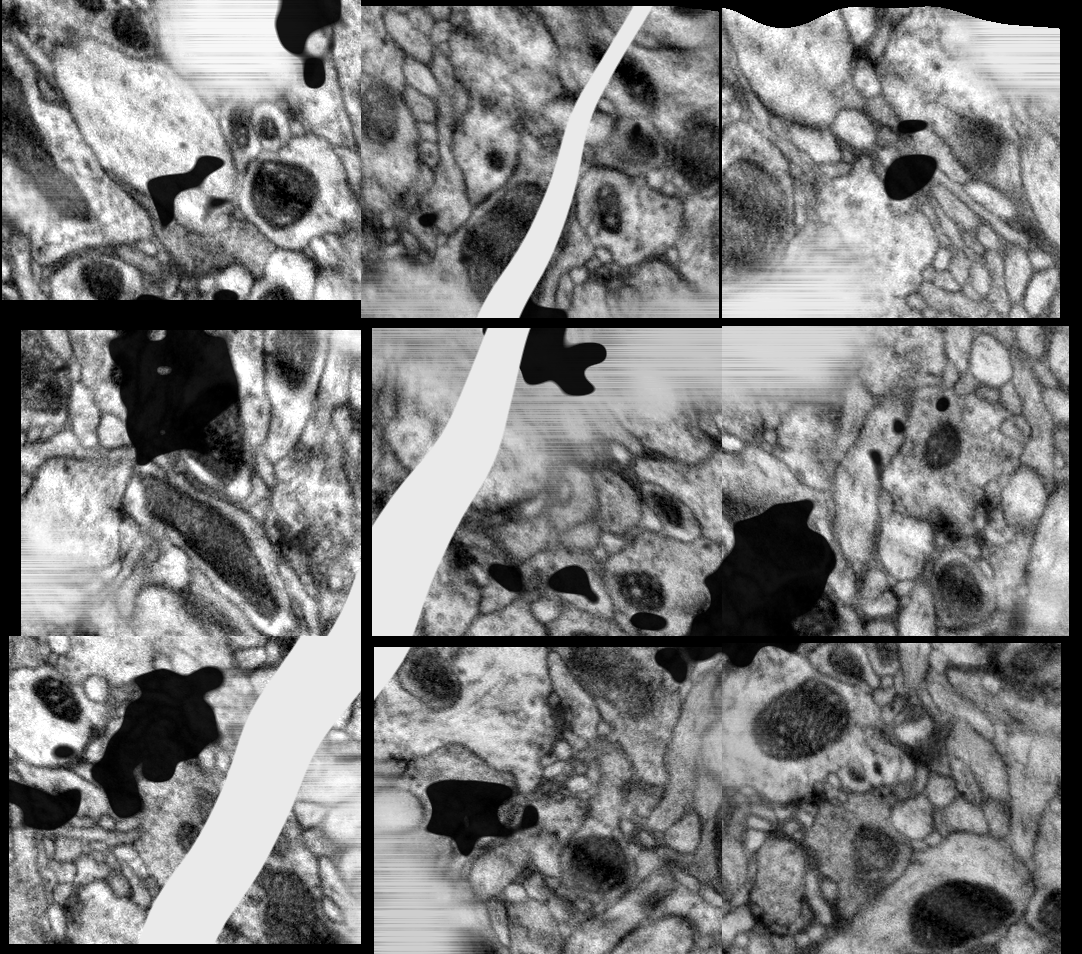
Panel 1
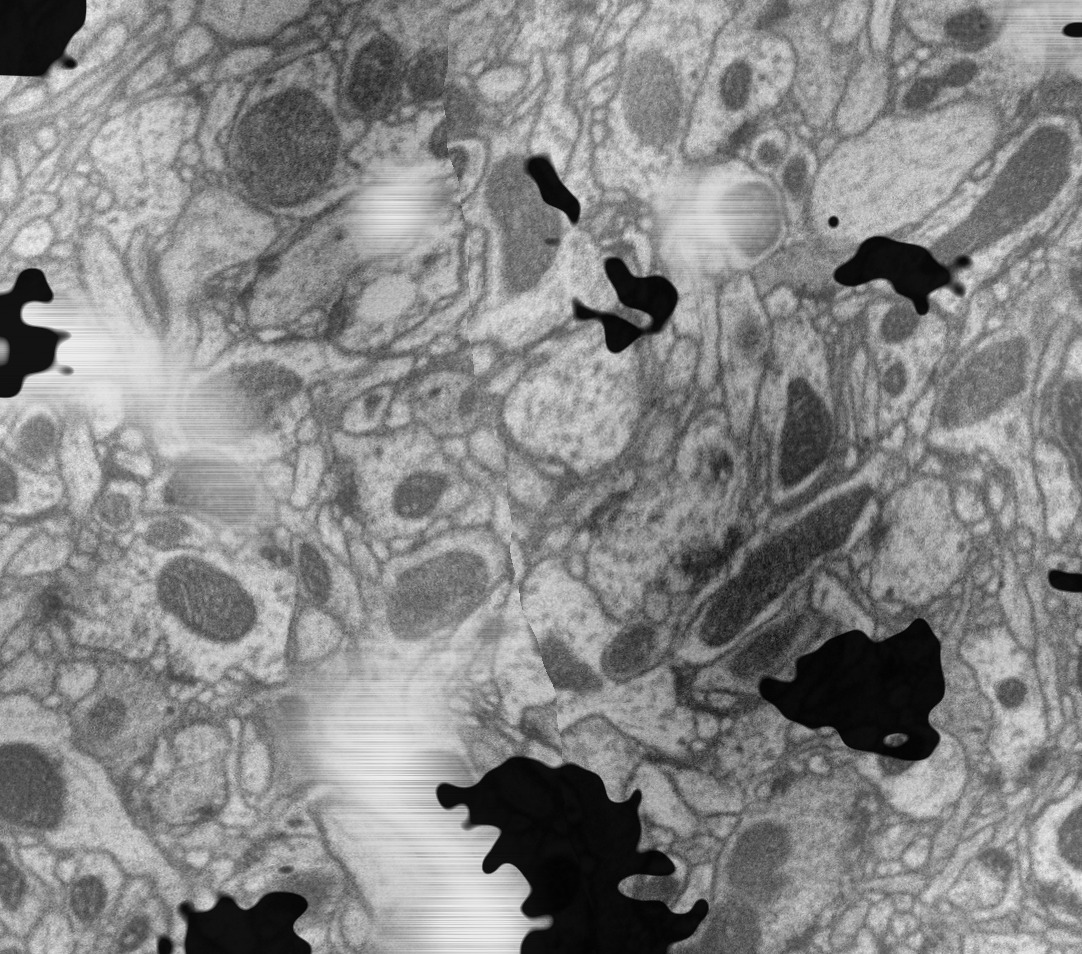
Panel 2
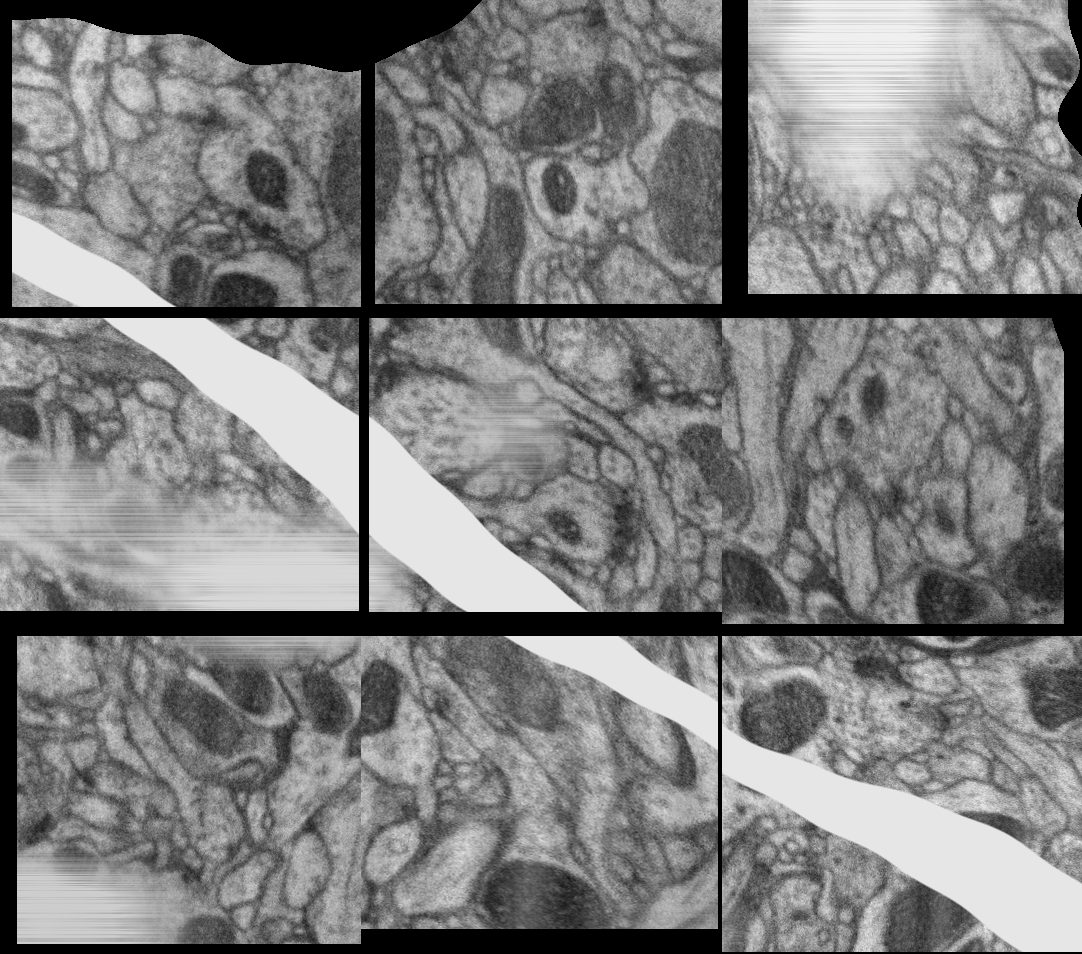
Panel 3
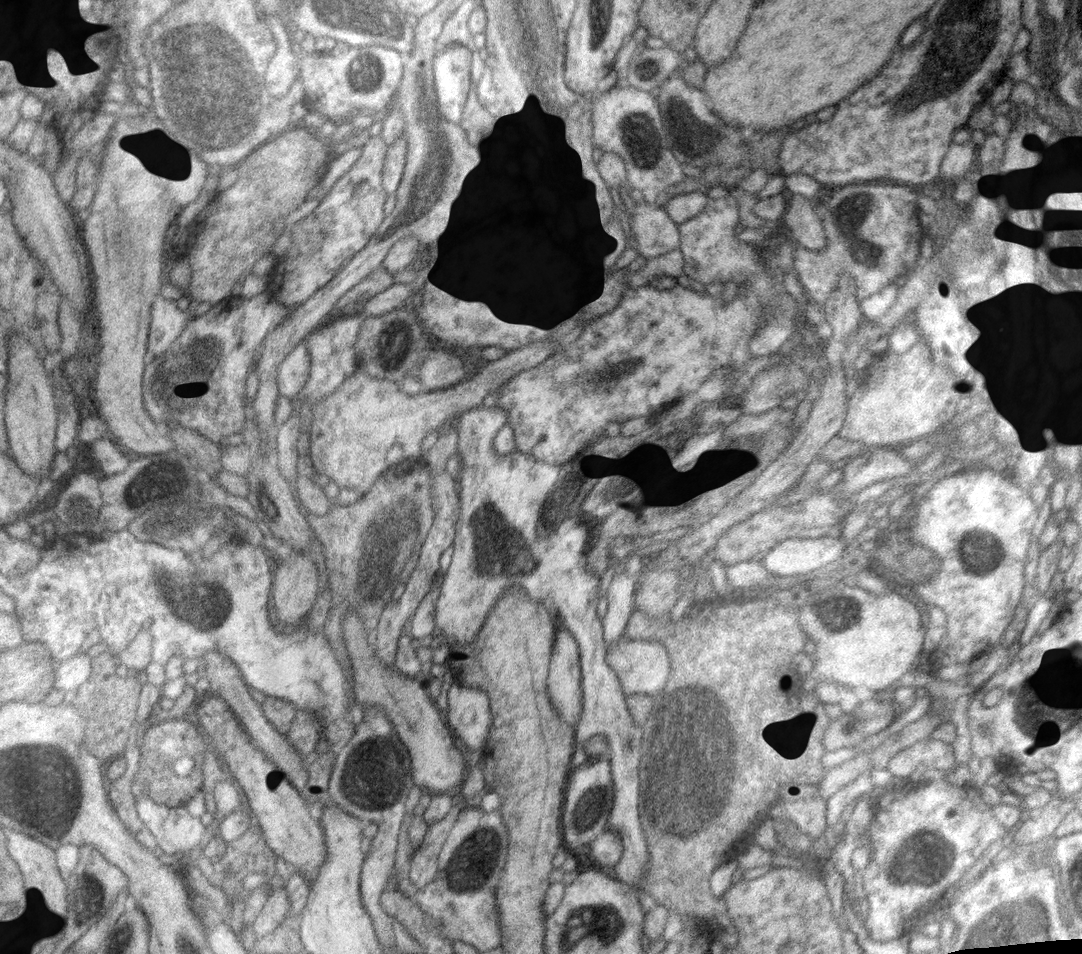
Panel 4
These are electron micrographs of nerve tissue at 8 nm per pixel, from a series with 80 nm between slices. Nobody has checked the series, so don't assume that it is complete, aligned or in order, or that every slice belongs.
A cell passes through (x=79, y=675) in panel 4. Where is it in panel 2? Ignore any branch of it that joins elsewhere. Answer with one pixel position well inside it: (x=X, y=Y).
(x=74, y=680)

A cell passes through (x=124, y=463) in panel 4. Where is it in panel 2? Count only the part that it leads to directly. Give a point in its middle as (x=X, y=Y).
(x=140, y=466)

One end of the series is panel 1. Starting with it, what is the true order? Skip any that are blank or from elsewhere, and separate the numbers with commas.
1, 2, 3, 4

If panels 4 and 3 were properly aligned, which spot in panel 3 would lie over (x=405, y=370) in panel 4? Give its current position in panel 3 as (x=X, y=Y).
(x=518, y=480)

